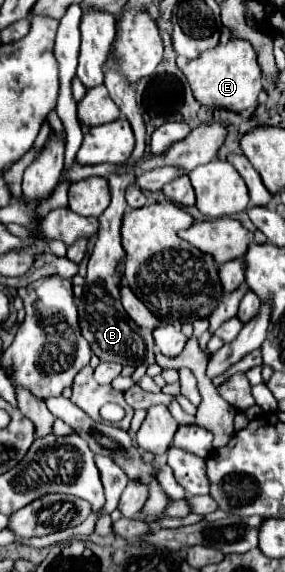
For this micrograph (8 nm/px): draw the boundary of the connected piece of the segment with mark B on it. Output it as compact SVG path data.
M121 172L121 174L111 174L109 176L109 188L111 188L111 204L107 210L99 216L99 234L97 242L93 248L93 254L87 264L87 276L85 276L85 286L83 294L77 300L77 310L79 310L79 324L81 324L81 334L89 342L93 354L97 354L103 362L119 362L121 366L151 366L155 364L155 342L151 330L143 330L135 326L131 318L127 318L127 312L121 306L119 298L119 286L117 286L117 276L115 276L115 266L117 260L123 258L123 246L121 246L121 220L127 210L125 202L125 188L133 184L135 172Z

